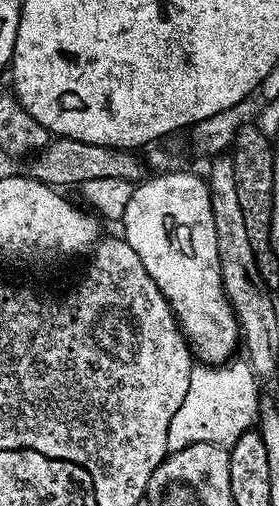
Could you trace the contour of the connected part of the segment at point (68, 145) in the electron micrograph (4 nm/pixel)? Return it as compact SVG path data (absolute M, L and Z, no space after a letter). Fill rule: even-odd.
M74 138L49 139L46 147L35 153L27 161L27 175L33 180L41 180L44 184L50 184L57 190L68 190L71 184L82 186L93 178L122 178L140 182L145 179L144 164L139 160L135 151L126 148L111 148L110 146L98 146L94 142L78 142Z

